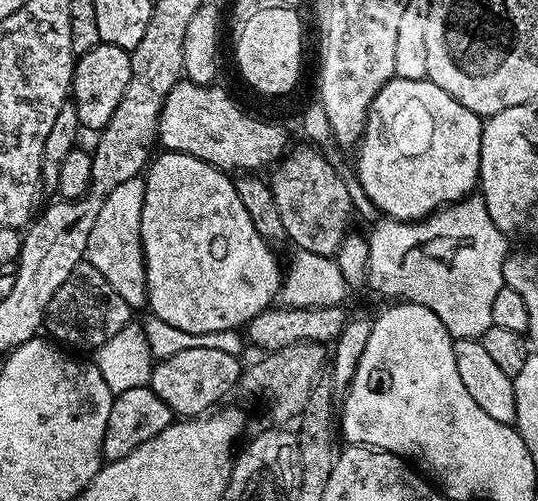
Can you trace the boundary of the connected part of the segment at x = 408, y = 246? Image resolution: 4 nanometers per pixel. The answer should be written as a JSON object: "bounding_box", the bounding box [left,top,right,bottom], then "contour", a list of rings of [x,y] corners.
{"bounding_box":[367,195,511,339],"contour":[[[470,195],[421,221],[381,219],[367,236],[368,288],[393,297],[389,299],[404,299],[435,311],[454,339],[480,339],[483,331],[493,325],[491,302],[505,283],[503,263],[511,252],[511,241],[491,223],[481,196]]]}

